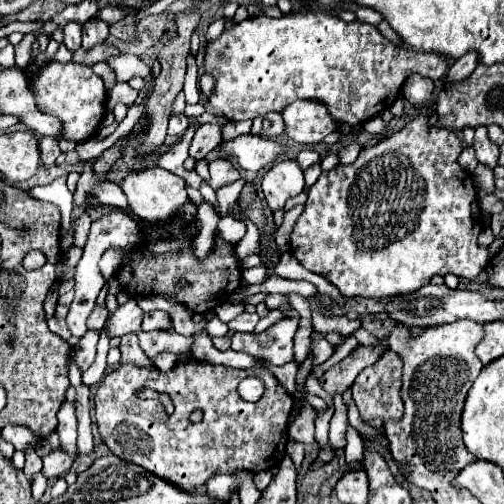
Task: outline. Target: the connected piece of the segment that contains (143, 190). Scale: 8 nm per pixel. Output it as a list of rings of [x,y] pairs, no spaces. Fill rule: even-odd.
[[[161,167],[129,171],[121,183],[121,189],[127,195],[131,211],[145,221],[169,221],[169,217],[173,217],[181,209],[181,205],[189,201],[189,195],[185,191],[185,181]]]

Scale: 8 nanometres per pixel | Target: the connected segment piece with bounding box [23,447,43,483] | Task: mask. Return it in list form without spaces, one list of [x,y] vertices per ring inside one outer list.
[[[25,449],[25,467],[23,467],[23,473],[25,473],[25,477],[29,477],[29,481],[33,483],[33,477],[41,471],[41,467],[43,467],[43,463],[41,463],[41,457],[35,453],[35,449]]]

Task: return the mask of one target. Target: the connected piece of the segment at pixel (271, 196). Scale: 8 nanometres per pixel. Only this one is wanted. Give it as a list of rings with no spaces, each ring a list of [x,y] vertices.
[[[295,159],[273,163],[261,181],[261,189],[267,205],[273,211],[281,209],[289,197],[299,195],[305,189],[305,179],[299,163]]]

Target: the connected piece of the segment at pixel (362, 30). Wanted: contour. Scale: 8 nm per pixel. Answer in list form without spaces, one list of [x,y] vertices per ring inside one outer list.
[[[325,11],[289,13],[281,19],[267,15],[245,19],[209,41],[203,55],[203,73],[215,79],[209,105],[231,121],[281,111],[299,97],[325,103],[337,123],[359,125],[391,107],[411,73],[441,79],[445,71],[445,57],[407,47],[397,49],[375,25],[345,23]]]

